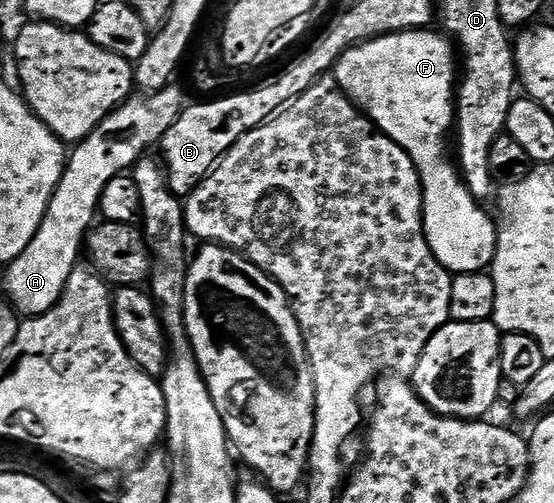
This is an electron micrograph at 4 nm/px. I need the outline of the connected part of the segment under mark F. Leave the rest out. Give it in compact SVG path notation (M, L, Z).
M433 29L396 31L390 35L381 35L378 39L356 43L337 62L335 78L338 88L357 104L374 127L391 137L391 141L395 141L395 145L403 148L413 159L421 178L425 236L431 245L431 253L435 253L437 260L453 275L466 275L485 271L492 264L493 255L497 252L499 227L496 222L489 220L488 213L481 208L484 206L469 191L458 164L450 156L450 160L445 156L445 142L448 139L450 142L455 127L455 88L459 83L459 59L454 44L444 34L441 35L436 35Z

